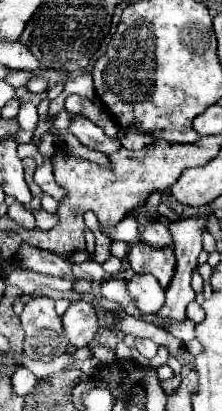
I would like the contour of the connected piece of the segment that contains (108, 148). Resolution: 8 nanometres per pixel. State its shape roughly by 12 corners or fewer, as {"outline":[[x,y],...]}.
{"outline":[[72,115],[68,131],[82,145],[106,155],[120,149],[116,137],[82,115]]}

